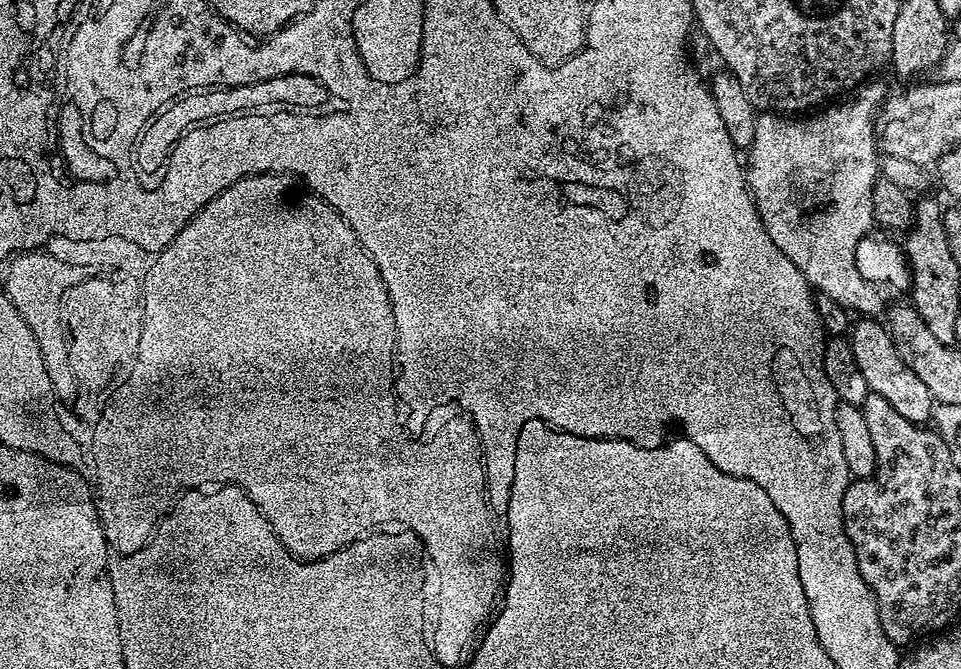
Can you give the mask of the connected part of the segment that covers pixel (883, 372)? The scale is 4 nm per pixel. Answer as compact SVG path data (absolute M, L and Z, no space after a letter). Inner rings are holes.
M860 318L851 325L850 343L854 350L854 362L858 362L858 370L862 370L862 378L866 378L866 386L869 393L874 396L886 398L902 418L921 426L927 425L934 416L934 401L930 390L902 362L898 350L894 350L894 342L890 338L887 327L883 323L879 324L876 318Z

